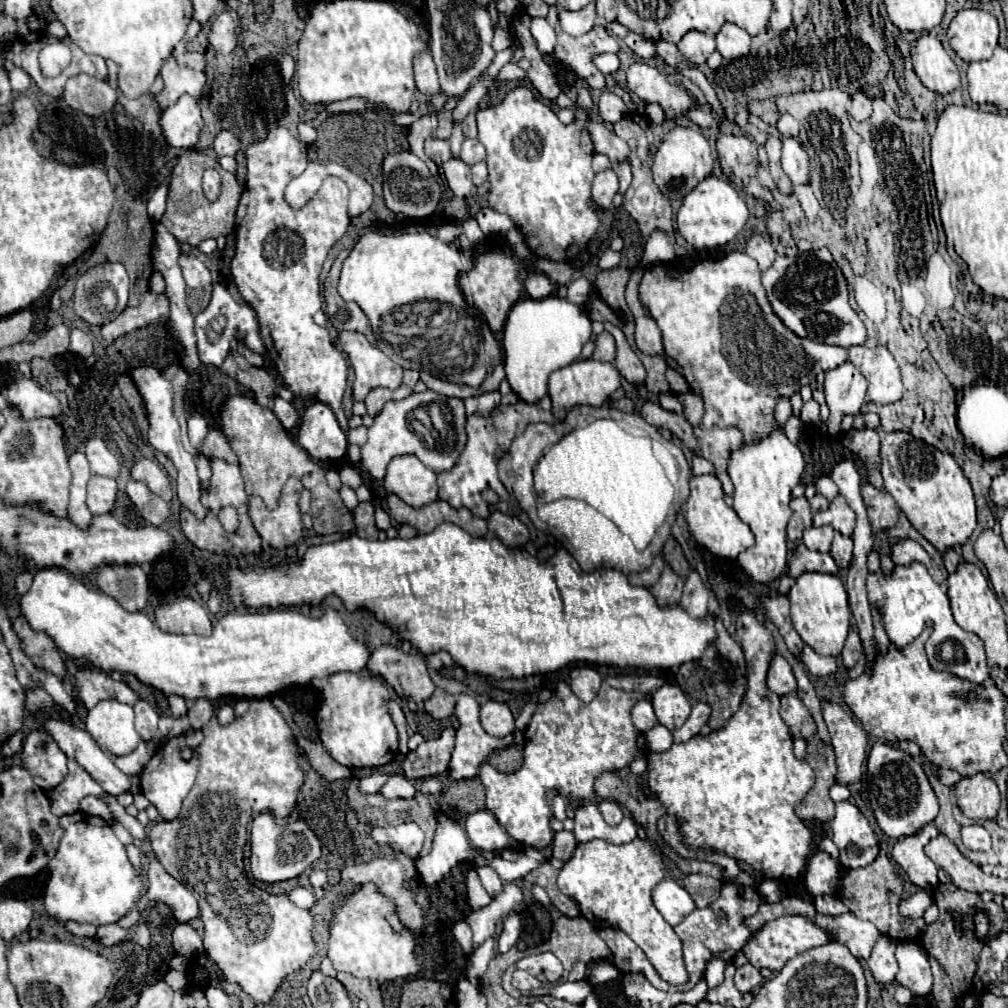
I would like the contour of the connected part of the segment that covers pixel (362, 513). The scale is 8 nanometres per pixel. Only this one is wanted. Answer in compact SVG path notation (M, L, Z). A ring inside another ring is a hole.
M359 504L353 512L355 516L355 526L357 526L357 536L361 538L367 538L367 540L375 540L379 530L375 526L375 520L373 520L373 504Z

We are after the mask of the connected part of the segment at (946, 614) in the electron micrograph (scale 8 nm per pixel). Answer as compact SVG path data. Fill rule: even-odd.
M911 564L911 566L895 566L891 576L883 576L881 572L867 576L867 594L871 606L877 606L883 610L883 624L889 634L889 640L897 644L899 648L915 640L925 622L933 622L933 634L929 636L925 650L931 666L935 670L947 670L959 678L971 680L971 682L985 682L989 678L989 666L985 662L985 650L983 642L977 634L965 632L959 628L951 614L951 604L947 592L931 578L927 568L923 564Z

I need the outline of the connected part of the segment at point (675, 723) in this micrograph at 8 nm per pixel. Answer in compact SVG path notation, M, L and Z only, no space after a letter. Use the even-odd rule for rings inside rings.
M673 684L661 686L651 696L651 704L655 708L657 720L671 732L681 728L681 724L685 724L685 720L689 718L689 712L691 712L691 704L689 704L687 696L683 694L683 690L679 686L673 686Z

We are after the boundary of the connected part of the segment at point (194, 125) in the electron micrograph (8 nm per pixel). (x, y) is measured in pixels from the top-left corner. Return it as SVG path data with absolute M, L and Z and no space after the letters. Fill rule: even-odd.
M181 96L175 106L167 108L163 116L159 116L159 126L171 148L193 148L203 126L197 98Z

